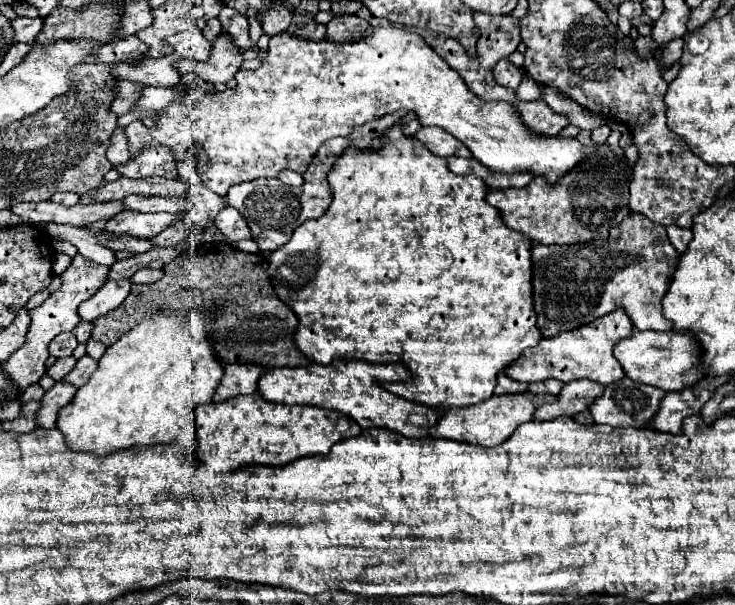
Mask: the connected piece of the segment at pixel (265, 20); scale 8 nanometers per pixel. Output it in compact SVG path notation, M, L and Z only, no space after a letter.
M274 1L270 5L270 9L264 11L264 15L260 15L260 21L262 21L264 33L278 35L278 33L288 29L288 25L292 21L292 13L280 1Z

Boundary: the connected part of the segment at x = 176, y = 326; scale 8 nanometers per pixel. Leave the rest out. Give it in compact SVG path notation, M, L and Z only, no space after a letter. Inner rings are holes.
M154 315L138 323L132 331L122 335L122 339L110 345L98 361L98 369L92 373L88 383L84 383L76 391L74 399L58 413L56 429L60 429L64 435L68 447L72 451L90 451L94 455L110 455L130 447L166 443L180 443L184 447L196 449L198 435L194 409L200 403L212 401L212 391L216 389L216 383L220 383L222 375L222 367L216 363L216 359L212 359L212 347L208 347L208 339L204 339L206 323L208 315Z

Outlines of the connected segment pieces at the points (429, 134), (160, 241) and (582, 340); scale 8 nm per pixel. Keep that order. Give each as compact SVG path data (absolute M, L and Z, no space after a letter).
M426 127L426 131L418 131L414 135L416 139L420 139L422 143L426 143L426 147L438 155L438 157L452 157L452 155L458 155L458 157L470 157L466 147L454 139L450 133L446 133L444 129L438 129L438 127Z
M178 219L176 223L172 223L170 227L166 227L160 235L156 235L154 239L152 239L152 245L154 247L166 247L166 245L178 245L178 243L182 243L186 237L188 237L188 225L184 223L184 219Z
M612 311L604 315L604 319L596 319L596 323L588 323L588 327L578 327L576 331L542 339L536 347L524 351L524 355L520 355L510 367L506 367L504 373L510 379L524 383L546 379L558 379L562 383L574 379L590 379L600 385L608 385L624 377L624 373L620 371L620 363L612 355L612 347L616 341L632 335L632 331L632 321L624 315L624 311Z

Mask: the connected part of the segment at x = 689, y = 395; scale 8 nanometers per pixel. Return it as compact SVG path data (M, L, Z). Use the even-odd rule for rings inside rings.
M692 385L678 393L676 391L666 393L664 399L660 401L660 409L656 417L652 419L652 423L648 423L648 427L656 431L664 431L664 433L670 431L676 435L680 433L682 419L688 415L698 415L710 397L712 393L704 389L702 385Z

